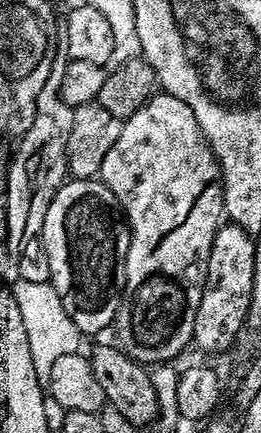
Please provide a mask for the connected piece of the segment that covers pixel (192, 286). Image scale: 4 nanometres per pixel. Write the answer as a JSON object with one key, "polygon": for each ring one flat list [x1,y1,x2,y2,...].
{"polygon":[[165,91,155,92,149,101,144,103,132,116,125,118,121,122,119,138,116,143,112,143,112,151,104,155,104,163,100,179,105,183,112,195,117,199,119,206,130,226,130,246,126,256,126,285,122,289,122,305,118,309,116,318,116,329,130,336,130,341,134,345,127,344,125,351,133,361,141,361,143,366,153,367,163,363,173,362,173,357,178,357,186,349,186,344,190,345,194,340,194,324,196,323,196,311,200,307,200,295,206,282,206,272,208,271,208,255,212,251,212,239,216,235,220,222,224,217,224,210,221,200,215,199,216,193,210,188,215,188,219,180,220,170,218,160,212,151,212,147,207,143,206,137,200,131,200,123,196,123,196,115,192,115,192,107,180,99,176,99]]}

